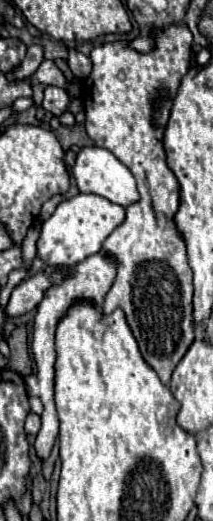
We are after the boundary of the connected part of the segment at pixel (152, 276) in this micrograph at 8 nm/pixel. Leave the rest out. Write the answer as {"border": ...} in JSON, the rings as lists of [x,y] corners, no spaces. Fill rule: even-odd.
{"border":[[[174,23],[162,31],[154,33],[154,49],[148,53],[140,53],[128,47],[126,41],[104,43],[94,47],[90,53],[92,73],[84,81],[83,103],[86,133],[94,141],[94,145],[112,151],[136,177],[140,199],[126,209],[126,219],[120,227],[116,227],[110,237],[104,241],[104,251],[114,255],[118,263],[118,275],[114,285],[110,287],[102,309],[104,313],[122,307],[128,319],[128,325],[140,345],[140,353],[144,361],[158,373],[164,385],[170,383],[170,375],[178,361],[184,357],[186,349],[194,341],[192,327],[192,271],[186,261],[186,247],[182,237],[174,227],[174,213],[178,209],[178,181],[174,173],[166,165],[166,153],[162,147],[162,137],[166,123],[170,119],[170,109],[174,97],[178,93],[180,81],[190,67],[190,47],[192,33],[186,23]]]}

